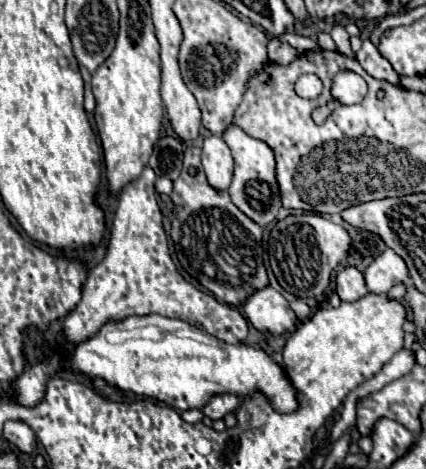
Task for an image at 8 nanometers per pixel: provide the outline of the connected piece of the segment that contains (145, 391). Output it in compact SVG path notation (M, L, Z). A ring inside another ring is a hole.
M158 314L108 322L96 336L78 344L72 356L62 364L68 370L104 378L124 392L160 400L180 412L202 408L210 396L220 392L238 396L254 390L264 392L278 412L292 412L298 406L296 392L286 378L284 368L264 350L248 344L226 344L188 322L170 320Z

